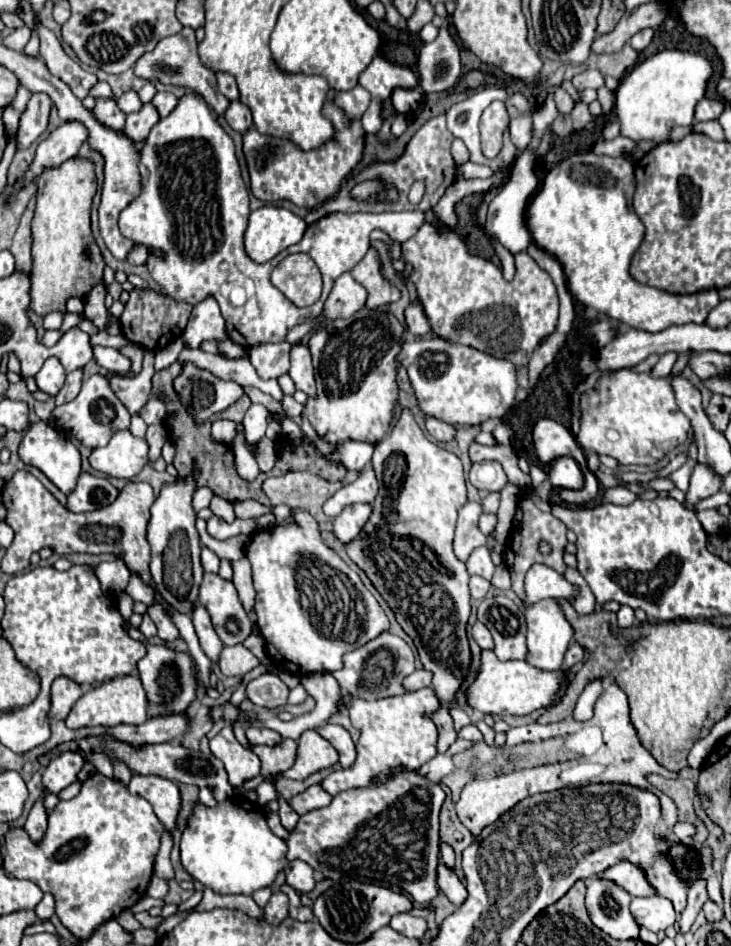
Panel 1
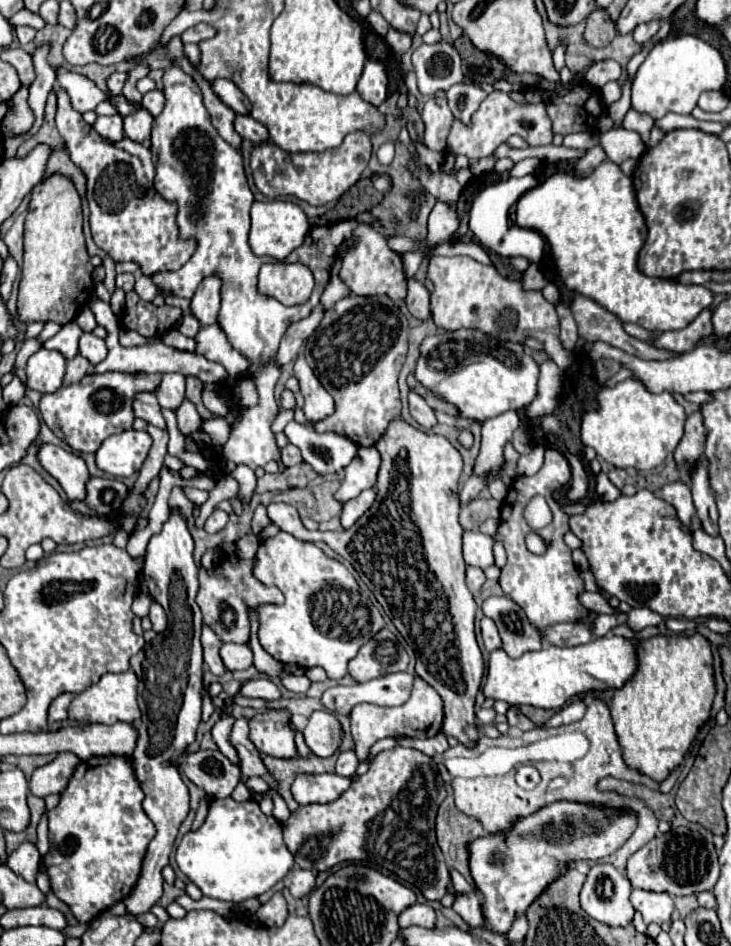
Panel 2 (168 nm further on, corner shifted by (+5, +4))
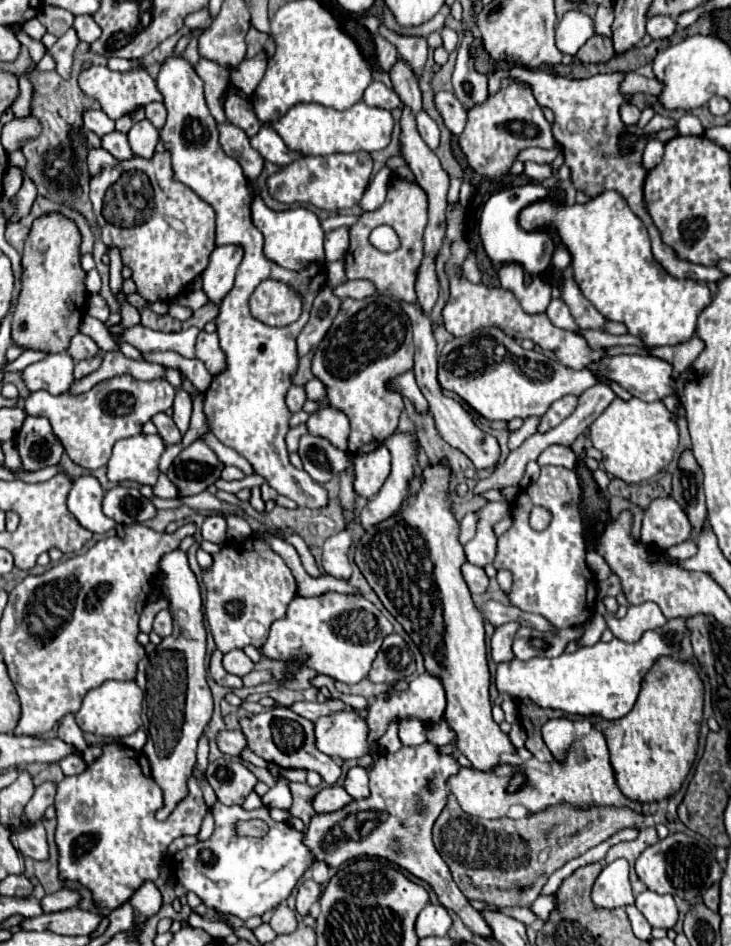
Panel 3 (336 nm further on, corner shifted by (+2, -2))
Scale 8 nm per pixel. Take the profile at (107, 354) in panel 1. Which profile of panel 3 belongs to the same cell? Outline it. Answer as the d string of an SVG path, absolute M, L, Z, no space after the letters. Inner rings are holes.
M76 334L70 342L70 348L68 348L68 354L74 358L74 360L86 360L90 356L98 356L98 352L102 352L96 342L90 338L90 336L84 336L84 334Z

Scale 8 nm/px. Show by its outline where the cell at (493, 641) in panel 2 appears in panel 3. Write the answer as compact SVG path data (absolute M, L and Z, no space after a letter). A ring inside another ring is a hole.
M516 622L510 624L502 624L498 628L494 628L492 640L490 640L490 654L494 662L508 662L514 658L512 654L512 638L518 630Z

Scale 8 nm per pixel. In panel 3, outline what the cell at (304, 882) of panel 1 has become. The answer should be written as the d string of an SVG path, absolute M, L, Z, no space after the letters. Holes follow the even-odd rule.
M314 880L302 882L300 888L298 888L298 896L296 896L296 910L298 910L298 914L306 916L310 906L314 902L318 902L318 898L320 898L320 886Z

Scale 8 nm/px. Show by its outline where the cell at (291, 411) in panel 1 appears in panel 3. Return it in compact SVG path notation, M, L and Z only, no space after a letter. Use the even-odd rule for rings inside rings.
M292 386L286 394L286 406L290 412L298 412L302 408L304 400L306 400L306 394L304 394L302 386Z

